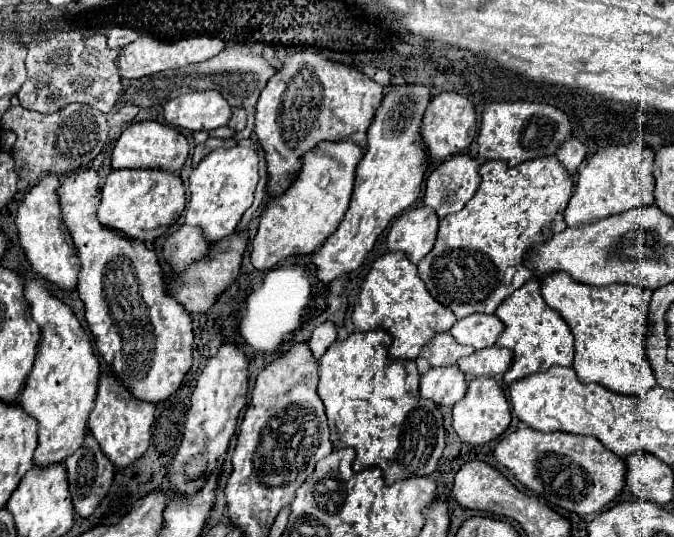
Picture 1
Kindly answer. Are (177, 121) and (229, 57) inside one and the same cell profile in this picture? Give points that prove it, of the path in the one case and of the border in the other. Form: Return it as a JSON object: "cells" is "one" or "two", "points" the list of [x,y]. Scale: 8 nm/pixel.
{"cells":"two","points":[[161,107],[167,101],[178,98],[178,96],[188,92],[217,90],[224,95],[228,104],[233,108]]}

